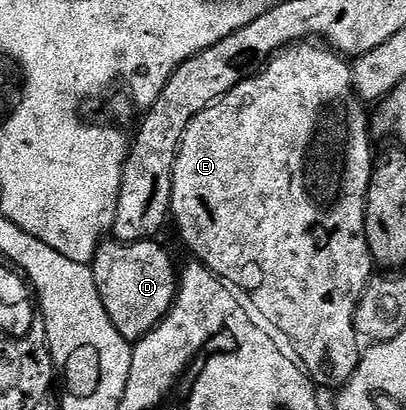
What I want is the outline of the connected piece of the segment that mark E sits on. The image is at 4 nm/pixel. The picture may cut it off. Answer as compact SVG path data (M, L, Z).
M308 41L295 44L272 56L259 71L249 75L230 93L211 103L205 111L198 113L198 117L190 121L190 125L186 125L186 133L180 138L180 148L172 170L170 215L174 223L176 219L176 227L180 230L185 245L196 254L193 256L199 262L219 279L223 279L229 288L248 294L247 302L251 310L265 324L268 322L277 327L292 342L291 352L308 378L320 389L324 387L339 389L348 383L358 369L358 361L362 354L362 343L356 330L356 306L374 275L374 264L366 245L364 228L366 197L374 166L373 136L370 134L370 115L369 112L364 112L363 106L365 107L365 104L356 94L352 84L352 69L347 58L341 57L324 45L313 45Z

